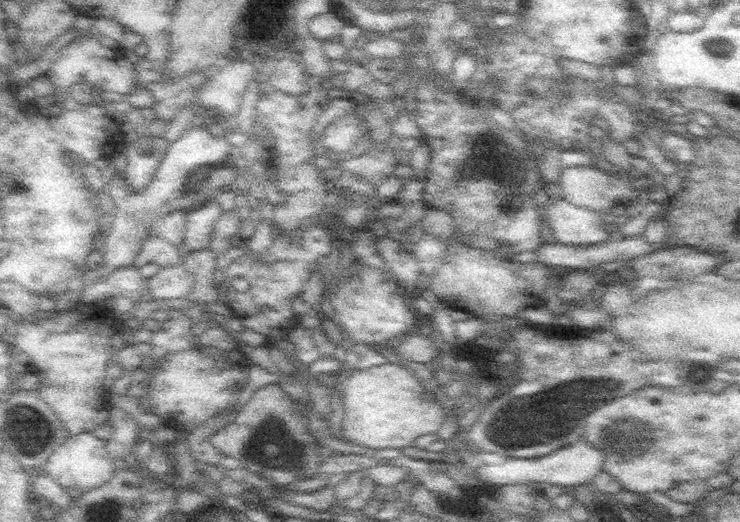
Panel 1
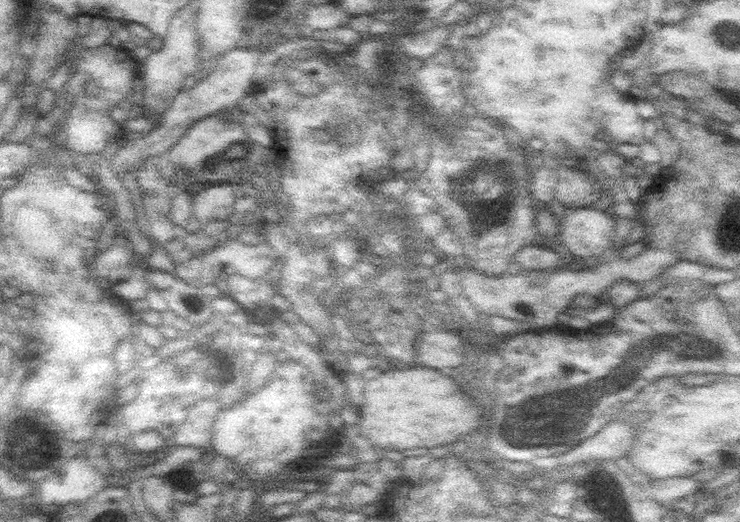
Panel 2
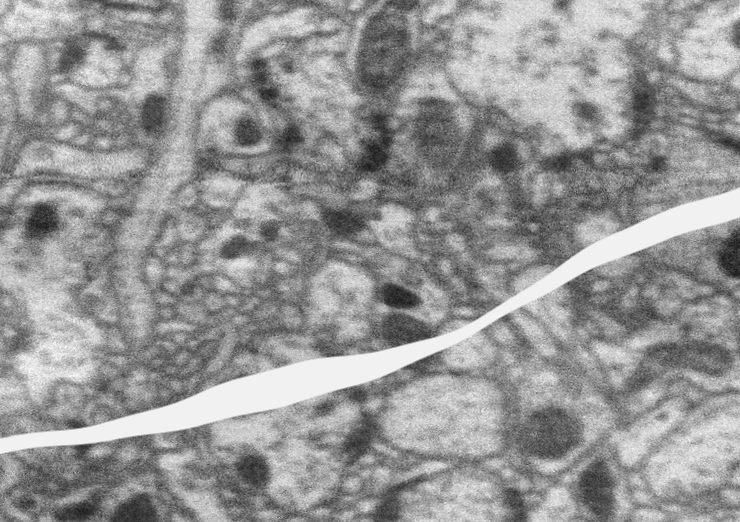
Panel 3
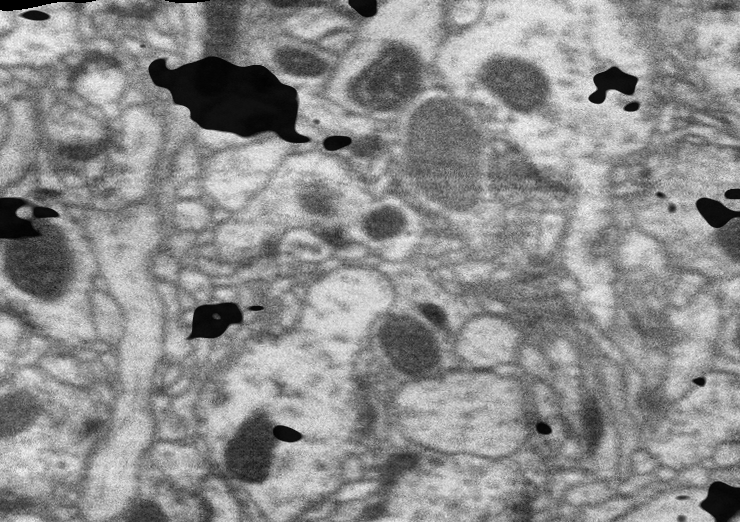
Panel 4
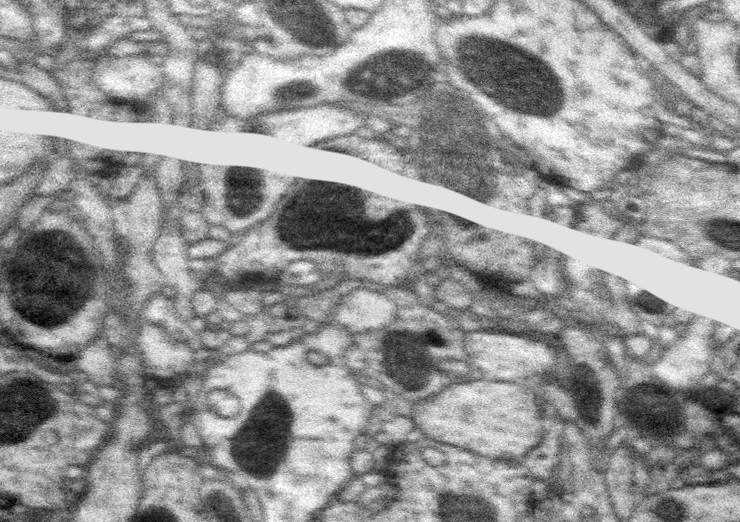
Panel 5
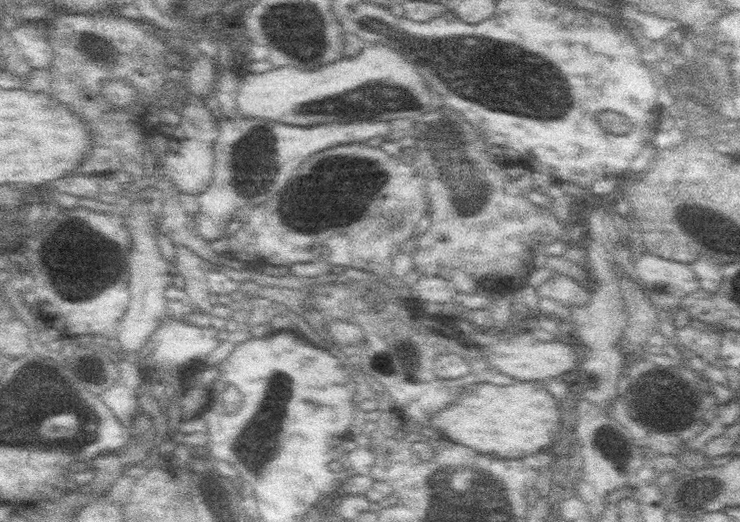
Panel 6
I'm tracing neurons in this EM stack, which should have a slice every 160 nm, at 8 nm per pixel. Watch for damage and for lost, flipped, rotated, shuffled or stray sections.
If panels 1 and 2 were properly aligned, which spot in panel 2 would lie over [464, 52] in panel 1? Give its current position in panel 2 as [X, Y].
[471, 52]

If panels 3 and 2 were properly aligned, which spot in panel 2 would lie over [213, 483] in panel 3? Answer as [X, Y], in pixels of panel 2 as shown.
[200, 478]

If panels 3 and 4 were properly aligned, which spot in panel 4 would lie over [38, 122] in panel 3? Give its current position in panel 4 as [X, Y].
[29, 139]

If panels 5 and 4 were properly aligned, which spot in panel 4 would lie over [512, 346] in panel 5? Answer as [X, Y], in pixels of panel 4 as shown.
[516, 333]

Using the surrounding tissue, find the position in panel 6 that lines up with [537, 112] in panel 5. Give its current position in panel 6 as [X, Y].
[531, 112]

